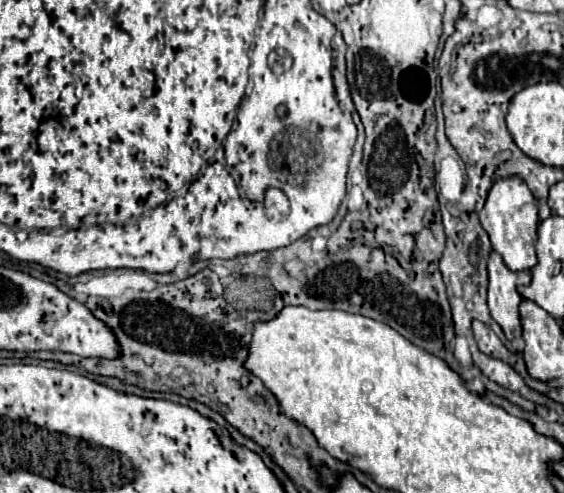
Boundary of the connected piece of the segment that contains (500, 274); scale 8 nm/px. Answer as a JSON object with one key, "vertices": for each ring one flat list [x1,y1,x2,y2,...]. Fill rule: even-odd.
{"vertices":[[491,253,489,257,489,309,491,317,501,325,505,337,511,341,521,337,521,321,519,321,519,303,523,297,517,291,517,273,507,269,499,253]]}

